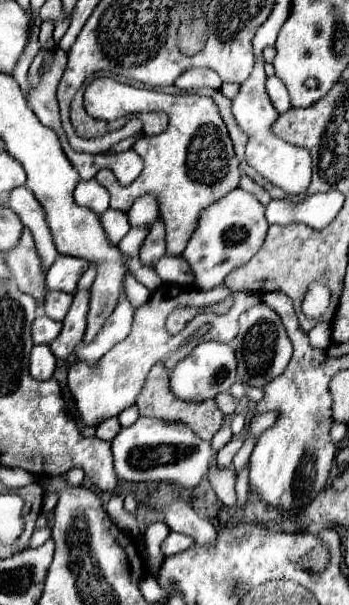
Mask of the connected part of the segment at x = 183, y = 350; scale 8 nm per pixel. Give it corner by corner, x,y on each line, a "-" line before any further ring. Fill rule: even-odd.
163,284
161,288
157,288
151,294
149,302
135,312
133,328
131,328
129,336
123,342
119,342
119,346
113,346
113,350
109,350
99,360
99,374
91,372
85,362
77,362
71,366
69,376
67,376
67,386
73,396
73,402
75,402
81,422
85,426
99,426
103,420
117,416
121,410
133,406
137,400
137,394
143,388
147,372
157,362
163,362
165,366
173,368
181,358
185,358
199,344
199,338
193,338
195,332
199,330
199,316
195,316
193,322
187,324
187,328
183,332
179,332
177,336
167,334
165,320
175,308
181,308
181,304
189,304
189,306
197,306
197,308
211,306
211,304
221,302
229,294
231,292
225,284
215,286
211,290
197,290
197,288
177,286
177,284

